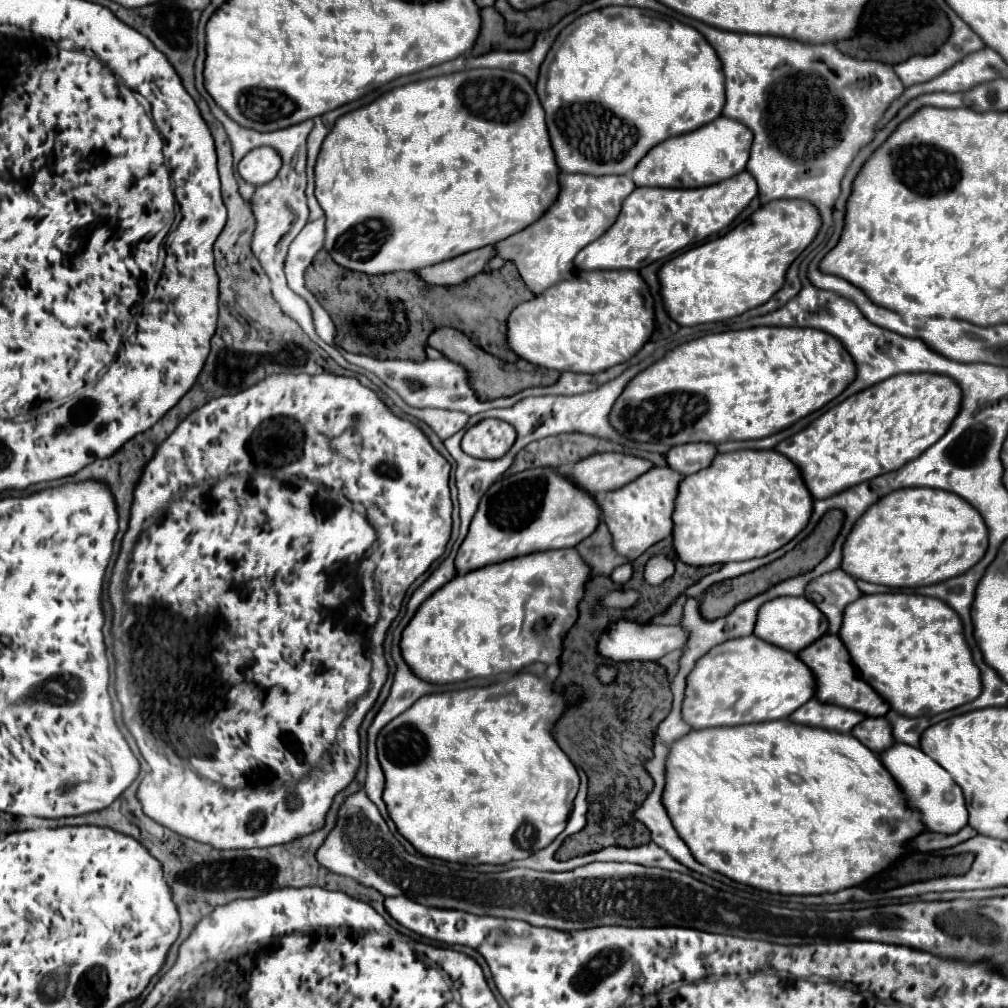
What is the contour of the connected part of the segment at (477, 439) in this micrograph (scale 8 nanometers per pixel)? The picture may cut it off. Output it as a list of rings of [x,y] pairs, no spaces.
[[[484,419],[470,427],[462,439],[462,449],[476,459],[504,457],[516,441],[516,431],[500,419]]]

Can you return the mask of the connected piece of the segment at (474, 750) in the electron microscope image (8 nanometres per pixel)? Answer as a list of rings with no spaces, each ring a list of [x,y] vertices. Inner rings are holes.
[[[526,671],[486,687],[420,697],[408,711],[382,727],[376,743],[386,775],[384,803],[400,835],[426,857],[468,865],[504,865],[552,843],[566,827],[580,785],[576,767],[552,737],[552,727],[564,709],[580,699],[580,687],[554,689],[546,679]]]

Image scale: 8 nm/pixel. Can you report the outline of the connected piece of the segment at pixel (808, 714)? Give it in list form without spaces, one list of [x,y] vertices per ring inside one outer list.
[[[816,697],[810,699],[806,705],[802,705],[794,715],[790,715],[792,721],[802,723],[802,725],[812,725],[812,727],[822,727],[830,731],[840,731],[840,733],[850,733],[860,721],[866,719],[864,713],[844,709],[838,705],[826,705],[820,703]]]

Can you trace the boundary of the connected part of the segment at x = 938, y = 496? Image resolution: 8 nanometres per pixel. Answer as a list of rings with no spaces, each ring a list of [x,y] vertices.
[[[898,489],[856,521],[844,543],[842,569],[868,583],[922,587],[966,573],[984,557],[986,549],[988,527],[960,495],[942,489]]]

